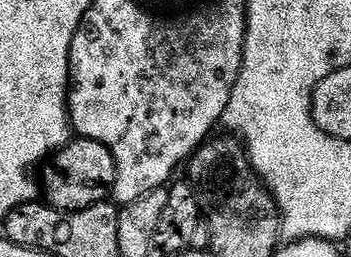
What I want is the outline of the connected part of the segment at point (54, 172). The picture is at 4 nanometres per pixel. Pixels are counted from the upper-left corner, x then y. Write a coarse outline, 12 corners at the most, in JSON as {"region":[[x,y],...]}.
{"region":[[76,137],[41,177],[51,209],[72,214],[112,197],[113,152]]}

